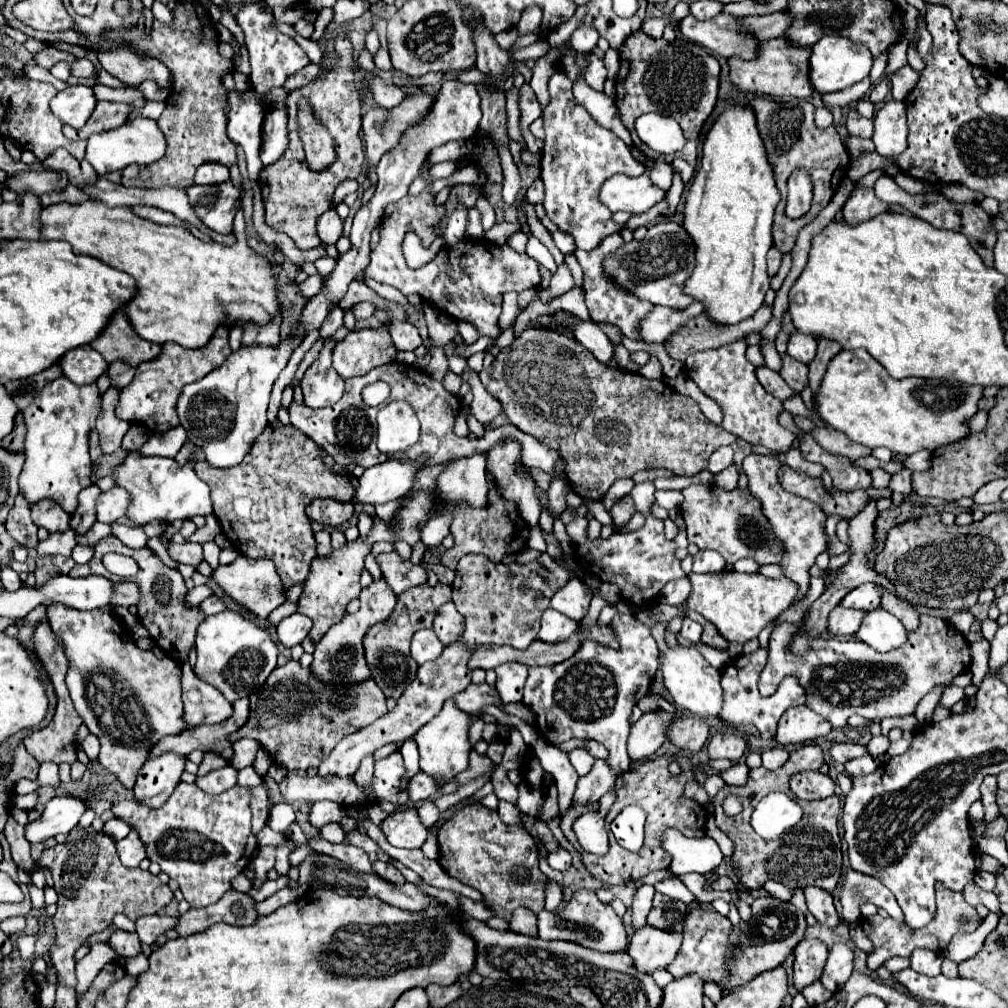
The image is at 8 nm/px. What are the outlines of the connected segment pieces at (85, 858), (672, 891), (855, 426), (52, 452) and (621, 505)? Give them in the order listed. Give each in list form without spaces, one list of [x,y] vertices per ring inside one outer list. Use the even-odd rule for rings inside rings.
[[[75,826],[63,844],[55,844],[53,848],[45,848],[41,852],[39,860],[35,860],[35,868],[49,868],[55,882],[59,902],[53,926],[57,938],[49,948],[49,956],[51,964],[59,972],[59,980],[69,986],[77,984],[75,950],[85,944],[91,934],[105,930],[115,914],[121,912],[135,922],[141,916],[157,914],[173,900],[173,892],[157,876],[141,868],[123,866],[117,856],[115,842],[93,828]]]
[[[671,876],[671,878],[665,878],[661,882],[655,882],[653,888],[669,898],[675,898],[675,900],[683,900],[685,904],[691,904],[697,901],[697,898],[687,890],[687,886],[677,878],[677,876]]]
[[[841,350],[827,368],[817,394],[821,418],[845,432],[853,442],[877,448],[885,446],[893,454],[911,456],[919,450],[937,450],[969,436],[969,418],[977,412],[983,388],[953,384],[949,380],[891,378],[867,350]]]
[[[65,376],[49,382],[37,394],[37,400],[33,400],[33,404],[23,410],[23,422],[27,426],[27,460],[19,476],[19,488],[29,504],[49,498],[69,514],[77,508],[77,494],[91,484],[91,458],[87,438],[89,430],[95,426],[99,410],[101,396],[97,392],[97,386],[77,386]]]
[[[623,496],[619,502],[615,502],[609,514],[611,514],[611,520],[617,528],[625,526],[631,520],[631,516],[635,514],[635,506],[633,506],[631,496]]]

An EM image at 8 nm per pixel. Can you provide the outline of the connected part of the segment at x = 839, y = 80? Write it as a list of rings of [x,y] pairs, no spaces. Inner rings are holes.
[[[825,36],[813,46],[811,54],[811,84],[819,94],[837,92],[847,86],[853,86],[855,82],[863,80],[873,66],[873,56],[869,48],[863,48],[863,44],[853,44],[851,40],[839,38],[839,36]]]

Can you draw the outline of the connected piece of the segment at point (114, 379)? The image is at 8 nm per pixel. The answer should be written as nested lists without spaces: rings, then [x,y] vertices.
[[[113,362],[111,366],[109,366],[109,378],[111,378],[111,386],[115,386],[115,388],[125,388],[131,380],[133,380],[133,376],[135,376],[135,368],[131,368],[131,366],[127,366],[125,362]]]

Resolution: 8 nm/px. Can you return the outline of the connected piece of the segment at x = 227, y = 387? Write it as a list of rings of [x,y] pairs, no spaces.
[[[301,336],[281,342],[277,348],[269,346],[241,346],[233,352],[225,364],[209,372],[209,376],[199,382],[187,384],[177,400],[179,426],[185,428],[187,440],[203,450],[205,460],[213,468],[231,468],[241,464],[249,452],[253,440],[265,430],[267,404],[271,396],[271,386],[279,372],[285,368]]]

